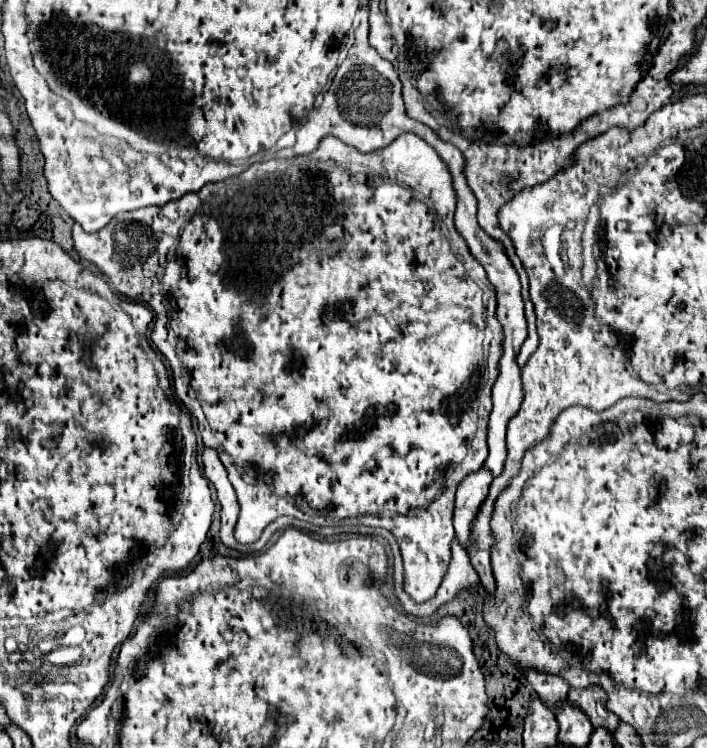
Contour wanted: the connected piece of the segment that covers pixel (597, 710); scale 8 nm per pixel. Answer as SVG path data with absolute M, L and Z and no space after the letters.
M591 684L591 688L581 688L581 690L569 688L567 700L571 704L583 708L595 728L605 726L611 732L617 728L619 718L611 710L607 710L607 692L603 692L603 688L599 688L599 684Z

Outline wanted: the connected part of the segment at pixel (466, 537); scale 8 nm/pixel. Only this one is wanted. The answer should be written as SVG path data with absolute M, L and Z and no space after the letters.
M481 468L475 474L469 474L457 488L457 500L455 500L455 534L459 544L469 550L473 536L471 536L471 524L483 504L483 500L487 498L489 492L489 484L491 484L493 476L489 470Z

